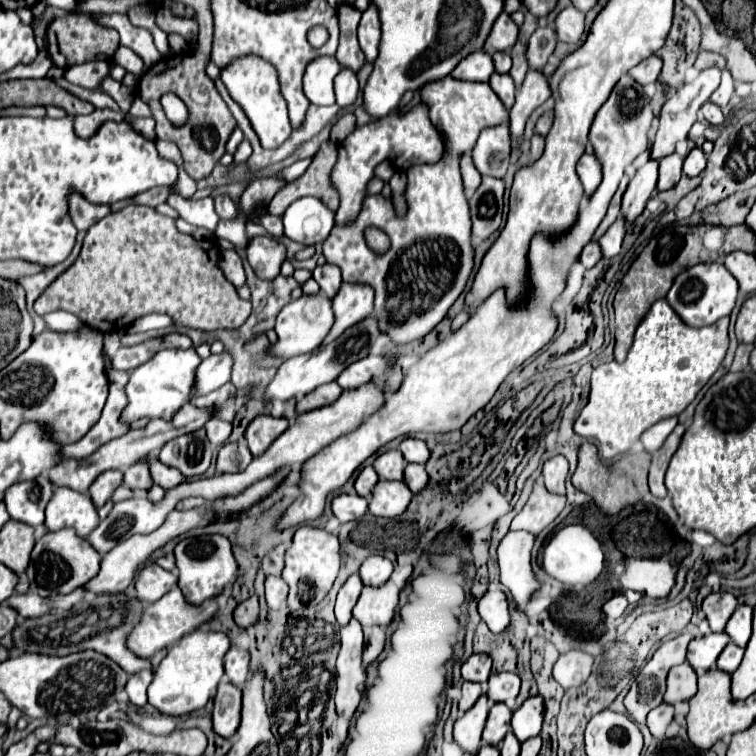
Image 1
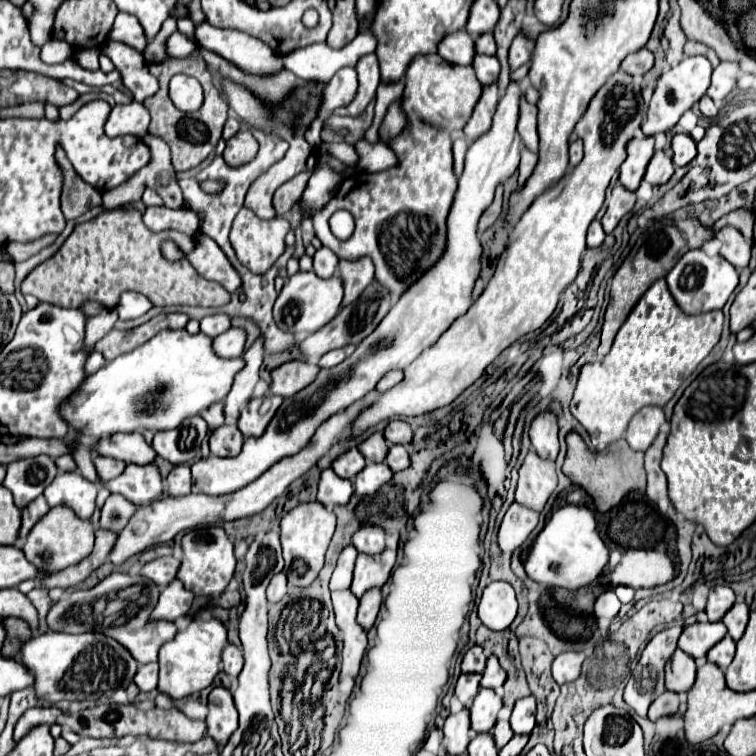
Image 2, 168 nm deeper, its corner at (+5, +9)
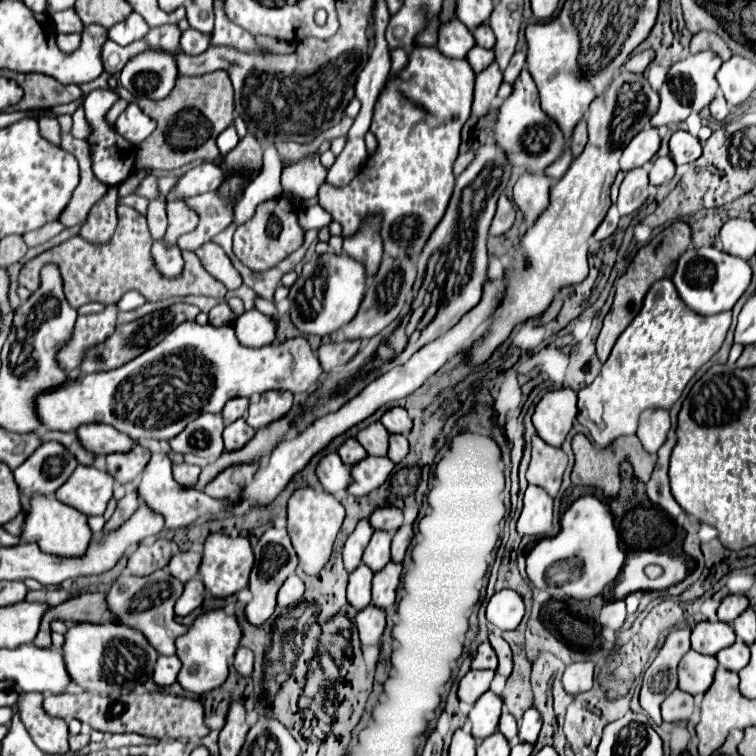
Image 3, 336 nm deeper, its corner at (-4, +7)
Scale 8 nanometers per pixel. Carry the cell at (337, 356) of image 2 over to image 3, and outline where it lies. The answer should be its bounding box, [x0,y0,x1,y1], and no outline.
[318,340,360,372]

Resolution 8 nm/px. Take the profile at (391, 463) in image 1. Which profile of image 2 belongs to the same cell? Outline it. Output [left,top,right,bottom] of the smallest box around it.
[359,432,389,462]

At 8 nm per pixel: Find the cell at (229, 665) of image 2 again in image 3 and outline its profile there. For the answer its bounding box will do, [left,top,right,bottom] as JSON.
[234,648,254,676]

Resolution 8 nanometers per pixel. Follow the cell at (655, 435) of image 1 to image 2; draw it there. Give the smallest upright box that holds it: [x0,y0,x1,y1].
[627,406,665,450]

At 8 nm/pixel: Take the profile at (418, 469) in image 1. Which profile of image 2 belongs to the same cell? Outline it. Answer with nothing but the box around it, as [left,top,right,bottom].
[387,446,411,472]

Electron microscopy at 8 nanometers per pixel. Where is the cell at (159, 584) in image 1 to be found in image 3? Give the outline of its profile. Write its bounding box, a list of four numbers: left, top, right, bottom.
[168,552,202,582]

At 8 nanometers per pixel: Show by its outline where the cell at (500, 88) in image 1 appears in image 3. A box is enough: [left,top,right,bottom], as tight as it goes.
[466,46,494,72]

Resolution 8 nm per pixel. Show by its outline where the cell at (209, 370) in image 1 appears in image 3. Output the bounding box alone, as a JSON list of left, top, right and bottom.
[234,310,278,348]

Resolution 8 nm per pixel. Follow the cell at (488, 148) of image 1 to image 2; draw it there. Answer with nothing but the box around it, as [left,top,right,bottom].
[463,84,499,142]

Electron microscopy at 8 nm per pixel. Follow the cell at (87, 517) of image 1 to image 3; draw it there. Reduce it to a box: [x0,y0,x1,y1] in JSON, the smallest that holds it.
[56,466,114,516]

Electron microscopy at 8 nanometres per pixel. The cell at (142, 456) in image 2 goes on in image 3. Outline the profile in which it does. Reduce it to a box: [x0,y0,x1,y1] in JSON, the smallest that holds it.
[76,424,134,456]

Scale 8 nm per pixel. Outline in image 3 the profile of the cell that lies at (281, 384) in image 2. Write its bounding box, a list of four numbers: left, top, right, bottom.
[34,322,322,440]

